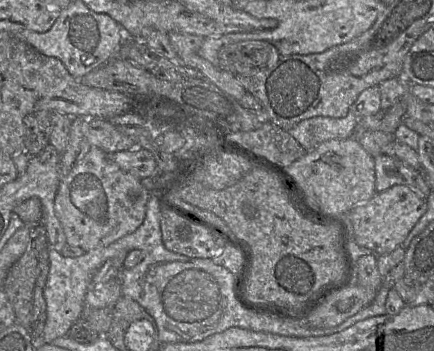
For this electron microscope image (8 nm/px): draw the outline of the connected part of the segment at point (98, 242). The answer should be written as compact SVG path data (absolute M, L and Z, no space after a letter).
M97 147L80 160L65 177L59 181L54 198L54 211L65 237L66 244L82 248L85 252L108 246L119 238L134 232L144 221L146 204L151 196L150 191L142 186L141 179L123 171L108 155Z

